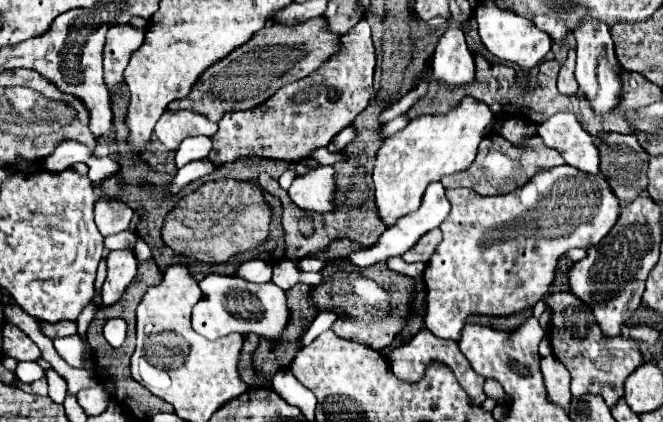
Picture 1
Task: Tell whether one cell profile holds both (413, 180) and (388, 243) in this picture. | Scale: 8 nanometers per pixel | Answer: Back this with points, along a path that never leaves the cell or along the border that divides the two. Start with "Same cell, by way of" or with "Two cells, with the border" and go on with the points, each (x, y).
Two cells, with the border (386, 229), (396, 226), (396, 223), (402, 217), (418, 210), (427, 186), (433, 182), (440, 181)

